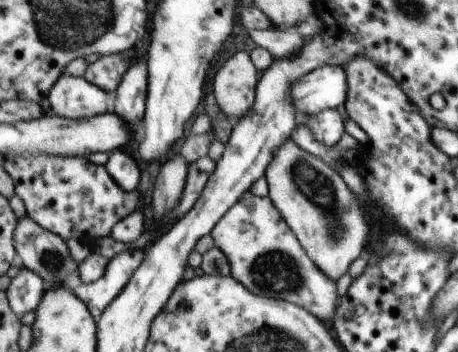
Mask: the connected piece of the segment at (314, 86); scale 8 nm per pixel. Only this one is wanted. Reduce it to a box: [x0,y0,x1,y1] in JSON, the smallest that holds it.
[295,64,348,119]

